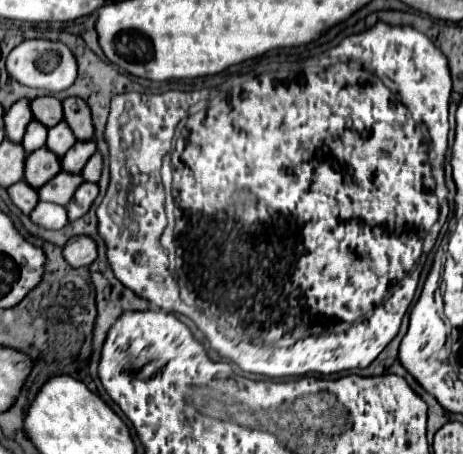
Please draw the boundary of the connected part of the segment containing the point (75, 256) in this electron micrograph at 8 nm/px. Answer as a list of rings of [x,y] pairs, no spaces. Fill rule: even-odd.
[[[72,237],[66,241],[66,245],[62,247],[64,259],[70,267],[88,267],[96,257],[96,243],[90,237]]]

